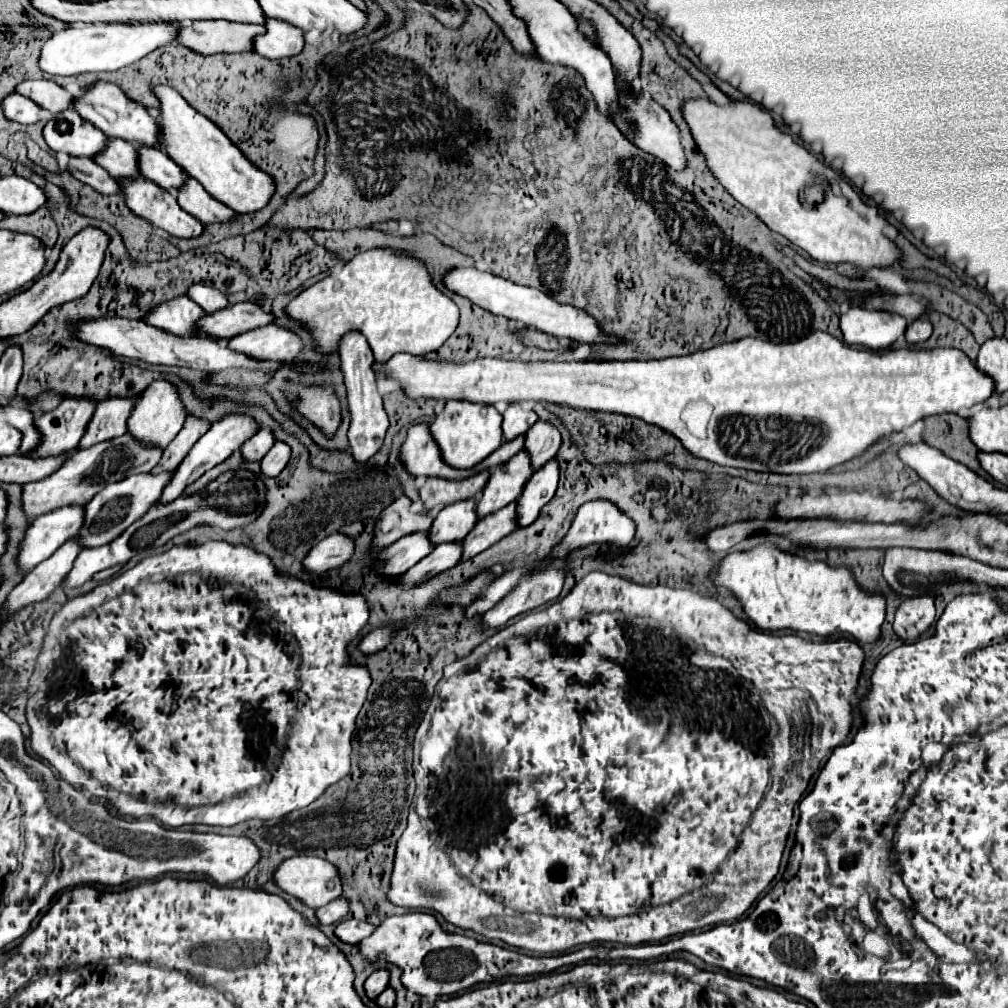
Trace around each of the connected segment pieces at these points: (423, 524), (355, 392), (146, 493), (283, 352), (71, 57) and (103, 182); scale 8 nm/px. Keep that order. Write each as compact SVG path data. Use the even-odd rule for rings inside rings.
M396 497L378 517L374 539L372 539L372 551L386 549L394 541L398 541L404 535L412 535L418 531L428 531L432 525L432 519L426 513L410 513L410 499L408 497Z
M358 331L346 333L340 343L340 367L344 373L344 383L348 391L348 409L350 409L350 429L348 429L348 445L356 463L368 463L376 451L384 443L384 435L388 429L388 415L382 407L382 395L376 389L376 375L372 371L372 351L366 343L366 337Z
M160 473L160 475L130 475L128 479L122 479L120 483L112 483L104 487L104 491L96 493L94 499L84 507L84 523L76 535L76 541L82 549L102 547L114 541L122 531L126 531L136 519L140 519L162 495L164 485L172 479L172 473Z
M276 325L258 327L244 335L232 337L228 341L228 347L236 353L248 355L250 359L256 357L260 361L272 363L288 363L298 355L298 351L302 351L298 333Z
M144 23L144 25L74 25L54 33L40 51L38 67L52 75L80 75L88 71L118 71L142 59L150 51L172 43L178 27L170 23Z
M70 157L68 165L66 165L66 171L74 179L90 185L92 189L96 189L104 195L120 193L120 183L116 179L112 179L108 175L108 171L104 171L96 161L92 161L88 157Z

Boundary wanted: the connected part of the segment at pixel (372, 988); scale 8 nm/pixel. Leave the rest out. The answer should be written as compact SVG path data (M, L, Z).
M386 969L374 971L374 973L366 979L366 983L364 983L364 989L366 989L368 999L376 999L386 987L388 987L388 971L386 971Z

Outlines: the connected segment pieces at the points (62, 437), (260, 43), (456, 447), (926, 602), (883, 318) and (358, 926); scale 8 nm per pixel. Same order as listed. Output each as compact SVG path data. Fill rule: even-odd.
M64 399L56 411L36 417L36 427L44 435L44 443L32 451L32 457L64 455L72 451L82 439L88 421L92 419L96 403L90 399Z
M266 17L266 33L254 41L254 51L266 59L282 59L298 55L304 47L304 33L298 27L288 27L280 19Z
M450 399L446 401L446 407L436 419L430 423L432 439L436 439L436 445L440 447L440 455L444 463L456 469L472 469L476 463L484 461L492 451L496 451L502 445L502 415L492 405L472 403L464 399Z
M930 595L910 597L904 599L896 611L894 633L902 635L902 641L914 641L924 631L928 631L934 621L936 621L934 599Z
M850 305L840 315L840 329L844 341L850 345L864 345L874 351L890 347L906 331L906 319L890 311L864 309Z
M350 919L350 921L340 921L334 929L334 935L342 941L342 943L350 943L350 945L358 945L364 937L368 937L374 931L374 925L366 923L366 921L358 921L358 919Z

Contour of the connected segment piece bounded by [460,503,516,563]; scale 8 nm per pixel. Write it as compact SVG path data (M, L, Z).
M510 503L508 507L496 511L494 515L488 515L476 523L476 527L470 531L470 535L462 541L464 555L462 561L470 561L476 553L486 551L494 543L498 543L502 537L512 533L516 529L516 503Z

